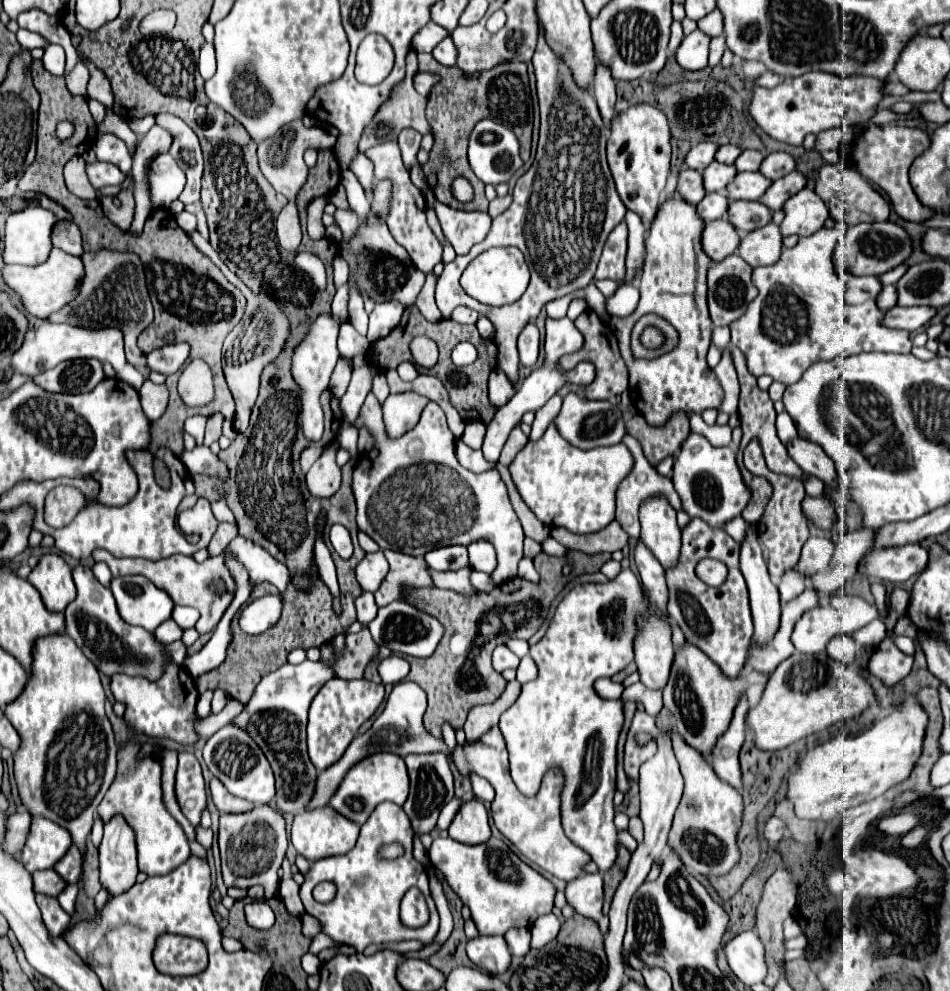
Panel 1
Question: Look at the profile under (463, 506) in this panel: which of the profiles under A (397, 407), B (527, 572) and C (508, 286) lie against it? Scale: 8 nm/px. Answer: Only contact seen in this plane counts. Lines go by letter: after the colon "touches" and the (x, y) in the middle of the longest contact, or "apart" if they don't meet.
A: touches (404, 432)
B: touches (517, 566)
C: apart

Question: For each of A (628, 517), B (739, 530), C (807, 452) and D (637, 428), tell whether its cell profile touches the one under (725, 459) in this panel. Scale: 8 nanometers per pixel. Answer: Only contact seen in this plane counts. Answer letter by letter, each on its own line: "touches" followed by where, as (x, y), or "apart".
A: touches (676, 491)
B: touches (731, 520)
C: apart
D: touches (682, 444)

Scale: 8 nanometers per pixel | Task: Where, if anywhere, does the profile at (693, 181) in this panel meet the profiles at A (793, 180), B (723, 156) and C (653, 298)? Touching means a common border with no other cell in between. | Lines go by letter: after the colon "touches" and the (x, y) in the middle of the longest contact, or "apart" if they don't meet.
A: apart
B: apart
C: touches (685, 199)

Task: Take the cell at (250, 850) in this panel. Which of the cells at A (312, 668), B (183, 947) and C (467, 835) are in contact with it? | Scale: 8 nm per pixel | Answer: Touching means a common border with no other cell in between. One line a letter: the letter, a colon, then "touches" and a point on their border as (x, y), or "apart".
A: touches (278, 810)
B: apart
C: apart

